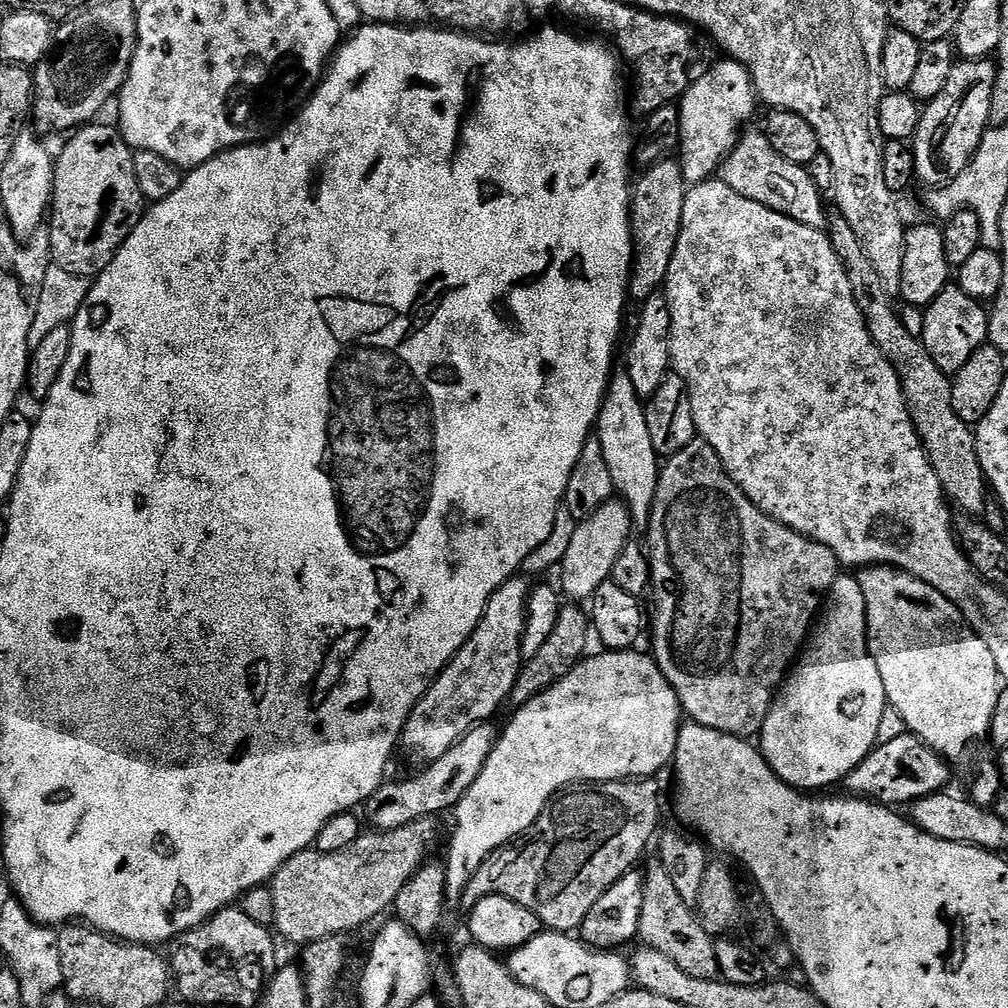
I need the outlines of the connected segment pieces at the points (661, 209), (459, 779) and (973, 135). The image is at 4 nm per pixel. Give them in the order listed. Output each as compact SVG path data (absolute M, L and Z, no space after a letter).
M663 158L652 167L645 167L640 181L635 181L630 192L632 218L632 279L630 296L636 302L650 298L661 291L668 277L670 262L678 246L678 234L682 230L682 210L686 206L689 185L684 183L684 172L679 159Z
M483 722L473 725L443 756L435 757L421 776L381 784L362 806L362 813L372 824L370 826L377 831L394 830L415 819L425 819L429 814L436 814L432 812L451 809L476 780L488 755L492 753L492 747L498 739L498 728L494 724Z
M988 58L957 61L950 70L944 88L923 107L914 137L916 176L919 179L955 182L975 157L990 126L990 98L994 88L994 84L980 88L980 80L984 80L984 72L980 72L980 68L990 68L993 64Z

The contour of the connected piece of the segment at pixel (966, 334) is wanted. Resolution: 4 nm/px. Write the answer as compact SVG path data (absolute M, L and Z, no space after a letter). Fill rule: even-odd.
M959 286L944 288L923 309L924 335L923 344L930 358L936 363L941 373L955 374L970 362L978 349L985 347L988 340L988 317L985 305L972 296L967 296Z

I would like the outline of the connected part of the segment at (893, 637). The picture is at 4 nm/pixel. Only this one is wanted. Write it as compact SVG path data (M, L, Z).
M864 566L859 569L858 579L862 586L862 598L866 598L866 614L868 615L868 649L874 658L874 662L878 666L878 674L882 678L882 686L884 687L884 698L887 707L891 709L895 715L902 718L905 729L909 733L915 735L922 743L927 744L944 758L945 761L960 760L968 752L968 747L975 740L985 739L989 735L995 706L999 700L1002 682L1000 682L1000 672L996 669L996 656L988 649L988 644L983 635L977 632L964 615L959 612L956 607L938 590L934 590L934 586L930 586L926 582L922 582L918 578L914 578L909 572L902 572L898 568L890 568L887 566Z

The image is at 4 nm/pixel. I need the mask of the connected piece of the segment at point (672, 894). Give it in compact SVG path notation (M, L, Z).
M653 866L644 876L644 901L640 907L639 939L647 947L666 954L666 958L670 958L674 966L682 966L682 970L686 970L690 978L717 979L720 971L714 936L703 929L697 913L688 907L690 907L689 901L674 888L671 878L664 869Z

